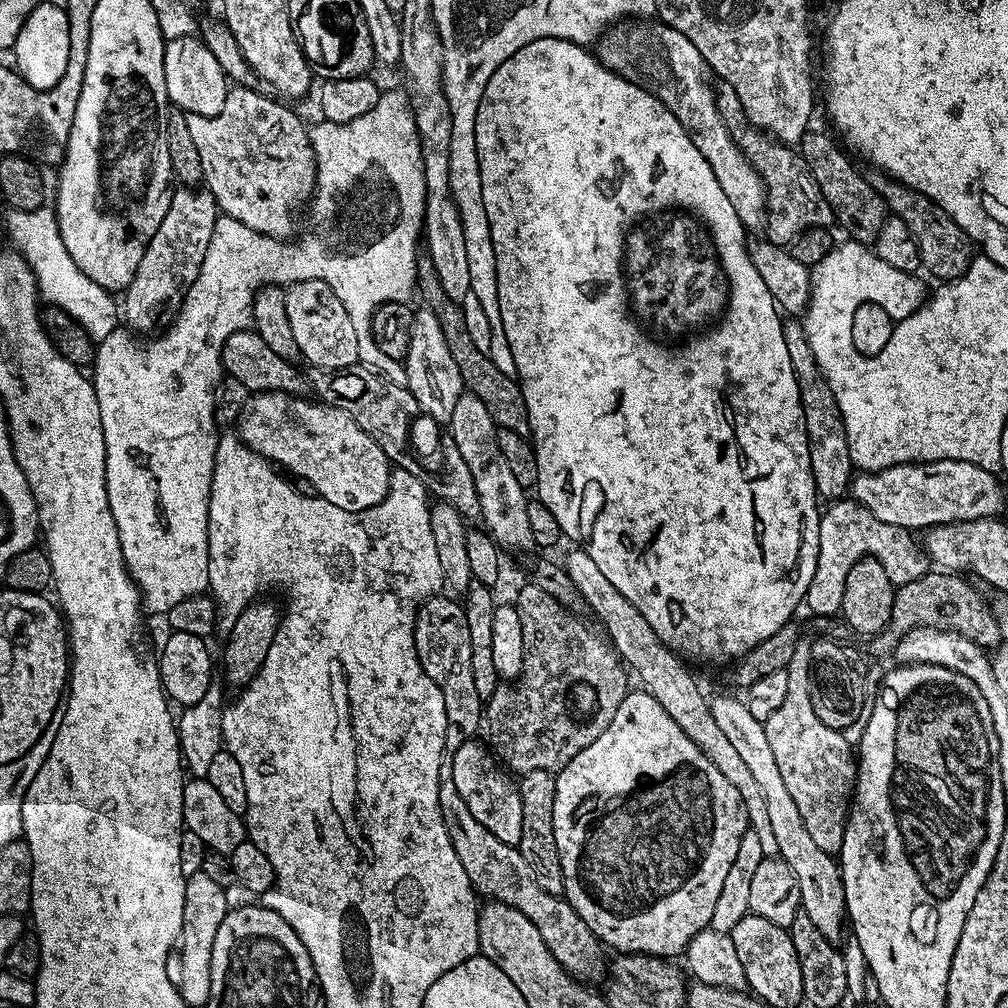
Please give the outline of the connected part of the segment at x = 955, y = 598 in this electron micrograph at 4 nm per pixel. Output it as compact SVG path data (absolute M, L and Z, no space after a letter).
M930 570L914 582L902 584L896 588L894 606L890 622L877 634L871 637L872 652L884 656L895 649L896 644L915 628L943 628L946 632L957 632L970 638L985 650L994 650L1000 645L1000 631L996 616L992 613L991 603L972 584L967 584L965 577L943 570Z

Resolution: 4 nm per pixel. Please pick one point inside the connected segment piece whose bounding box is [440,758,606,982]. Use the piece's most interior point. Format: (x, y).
(496, 869)

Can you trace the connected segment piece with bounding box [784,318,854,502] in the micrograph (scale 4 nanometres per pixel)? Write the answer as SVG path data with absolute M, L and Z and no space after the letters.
M799 319L784 320L784 337L786 351L790 353L790 366L794 366L794 378L798 382L816 494L821 501L835 502L849 491L854 475L850 446L846 442L846 426L842 422L842 410L838 410L838 402L834 398L834 390L830 390L830 382L826 382L818 362L814 362L814 350L810 350L810 342L806 342L806 334Z

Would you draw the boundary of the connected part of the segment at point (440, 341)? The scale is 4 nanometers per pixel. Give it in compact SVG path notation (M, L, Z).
M421 307L421 312L417 311L412 317L412 333L410 334L410 350L408 357L402 362L402 368L408 375L406 385L417 400L419 411L425 416L433 416L436 420L451 421L452 411L458 402L458 398L464 395L464 379L458 370L458 365L454 363L454 357L450 354L450 346L446 346L446 334L442 334L442 326L438 326L438 318L432 313L431 308Z

